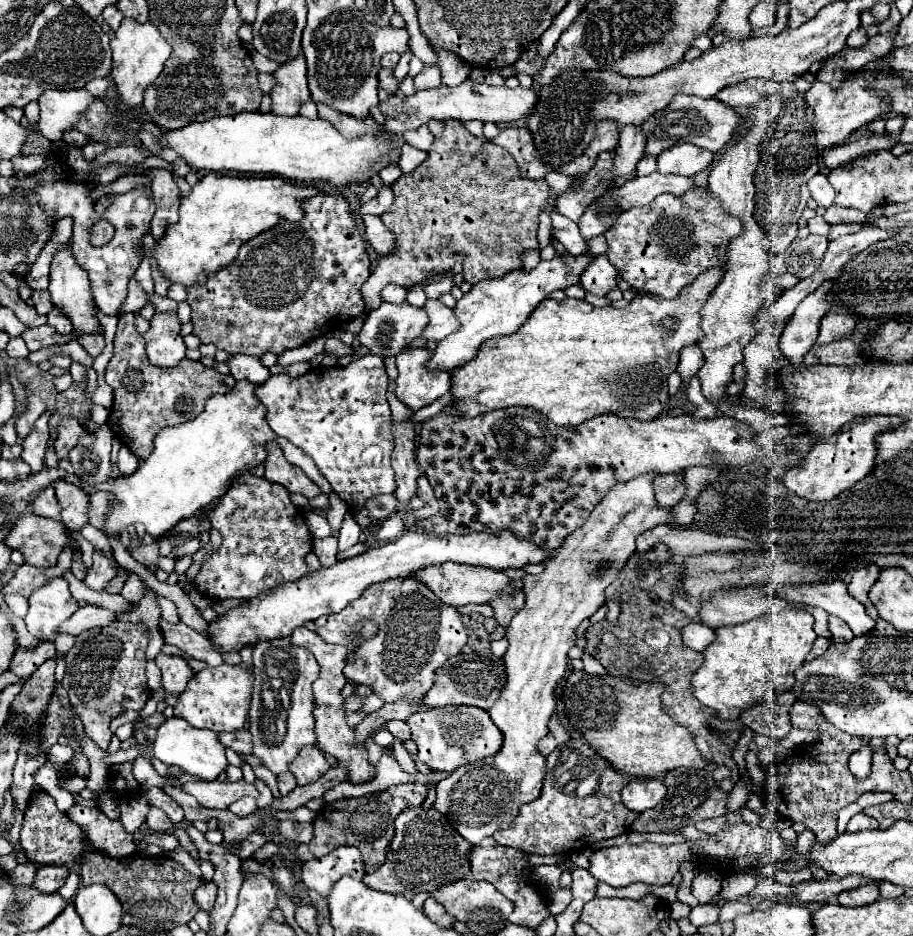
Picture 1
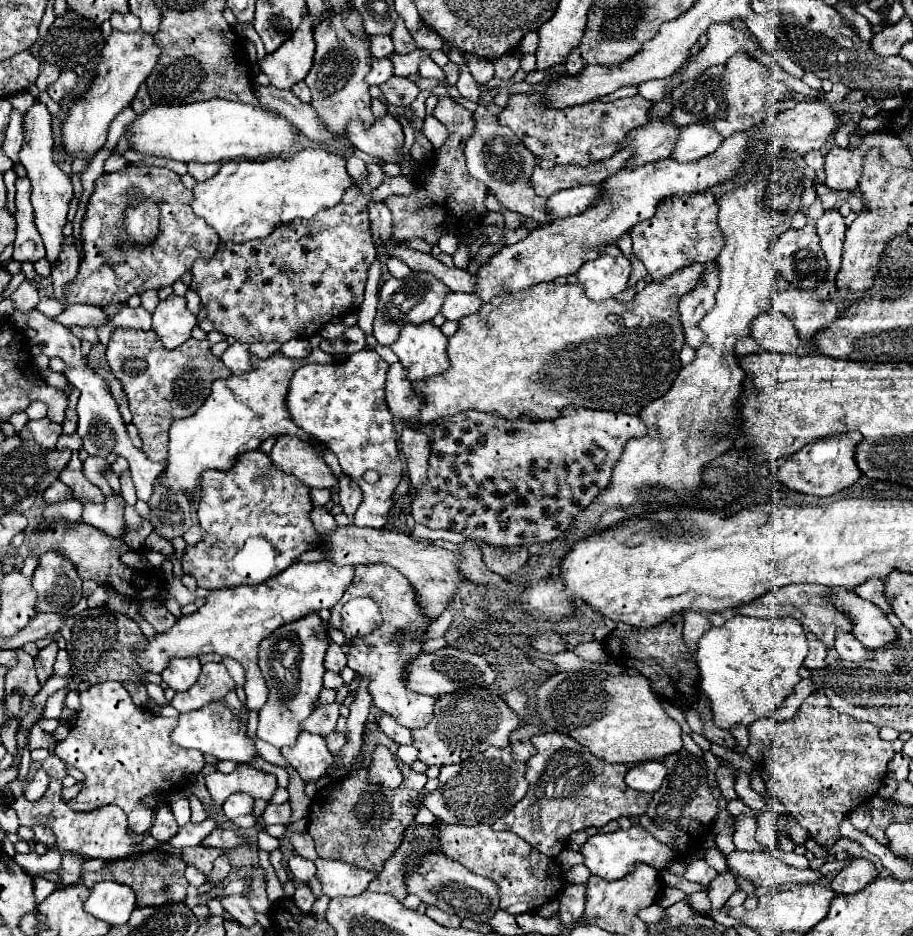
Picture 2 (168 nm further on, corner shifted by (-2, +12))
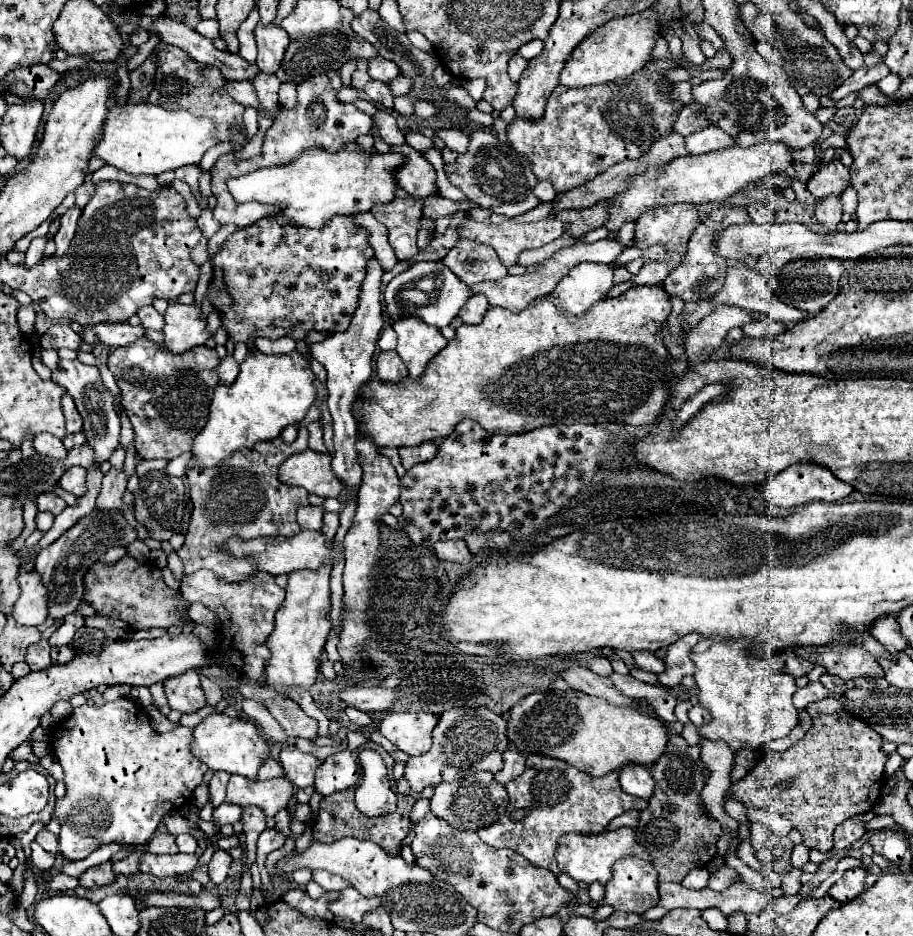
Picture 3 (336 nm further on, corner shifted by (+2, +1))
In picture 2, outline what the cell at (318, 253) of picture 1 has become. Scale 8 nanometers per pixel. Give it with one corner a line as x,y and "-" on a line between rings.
409,177
385,179
371,197
365,197
357,187
349,187
343,193
341,203
337,203
335,207
323,209
311,219
295,219
291,223
285,223
265,239
253,239
247,243
219,243
215,255
209,261
197,259
193,263
193,281
189,289
193,289
201,297
201,303
207,309
207,319
213,323
215,331
233,337
235,341
285,343
289,339
311,339
323,329
325,323
349,315
363,303
367,271
377,259
367,217
367,201
383,201
389,195
409,195
411,191
413,181

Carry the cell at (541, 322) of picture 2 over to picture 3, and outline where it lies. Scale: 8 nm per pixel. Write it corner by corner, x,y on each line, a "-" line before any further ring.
657,286
629,288
617,298
597,302
581,316
559,308
559,302
551,294
531,302
519,314
489,308
481,324
461,324
455,330
455,338
427,364
423,378
411,380
407,376
399,386
379,380
365,382
359,398
367,398
367,402
363,402
363,410
359,410
359,414
363,414
363,426
359,426
359,418
355,418
357,430
363,430
379,448
401,448
417,446
425,440
439,442
465,418
479,422
493,434
519,434
553,424
653,424
663,412
673,378
667,364
667,348
657,332
669,312
671,302
665,290

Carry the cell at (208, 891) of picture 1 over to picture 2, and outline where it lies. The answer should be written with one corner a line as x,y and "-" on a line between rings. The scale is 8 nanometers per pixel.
221,855
219,859
215,859
215,863
213,863
213,869
211,869
211,873
207,875
207,881
209,883
221,883
227,875
229,875
229,871
231,871
231,865
229,865
229,859
225,857
225,855

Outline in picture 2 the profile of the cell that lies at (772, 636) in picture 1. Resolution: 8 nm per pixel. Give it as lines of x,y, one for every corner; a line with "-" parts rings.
733,615
721,627
711,627
701,639
695,655
699,673
701,673
701,691
711,699
713,721
717,727
731,727
735,723
751,725
757,719
769,717
783,699
793,691
793,685
799,683
799,667
807,657
807,637
803,631
803,623
799,619
783,617
783,619
759,619

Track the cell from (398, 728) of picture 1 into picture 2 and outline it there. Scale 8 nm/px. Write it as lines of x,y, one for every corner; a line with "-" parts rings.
383,715
379,719
379,727
387,737
391,737
397,743
407,743
409,745
413,741
411,731
407,731
407,727
403,727
401,723
395,723
395,719
391,719
391,715

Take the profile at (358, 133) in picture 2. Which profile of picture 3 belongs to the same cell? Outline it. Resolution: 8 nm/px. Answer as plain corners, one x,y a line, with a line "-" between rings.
401,144
401,146
391,146
391,152
399,152
407,158
405,164
395,172
397,184
405,192
409,192
415,198
429,198
439,194
435,186
435,180
437,180
435,170
417,150
413,150
407,144

